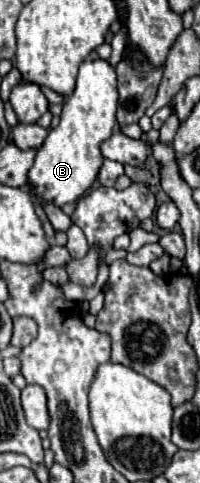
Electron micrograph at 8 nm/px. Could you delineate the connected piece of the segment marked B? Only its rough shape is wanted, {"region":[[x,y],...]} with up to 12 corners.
{"region":[[80,64],[60,124],[36,152],[42,204],[80,200],[116,124],[114,66]]}

